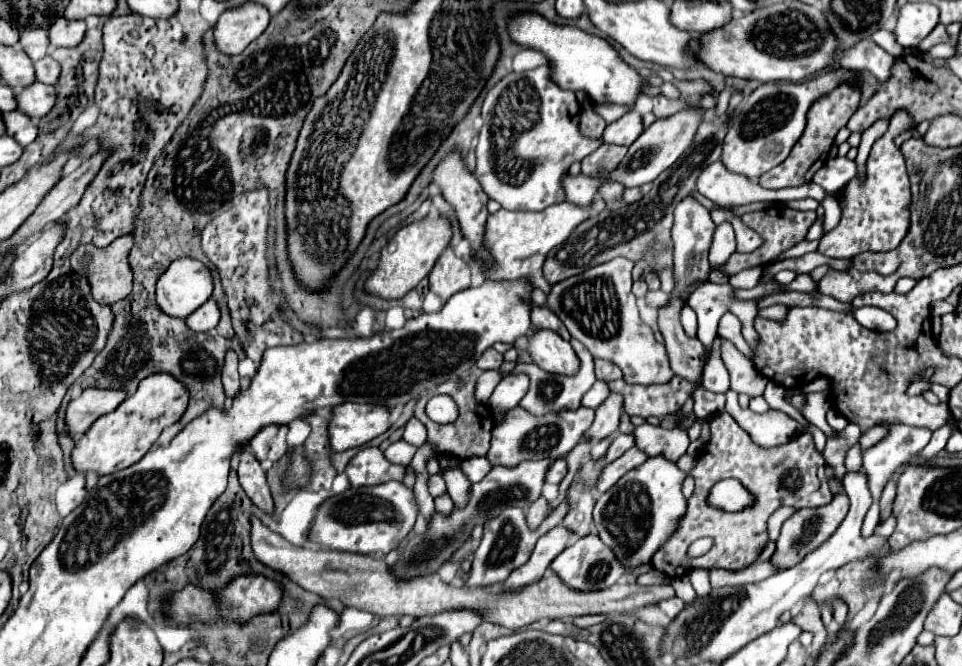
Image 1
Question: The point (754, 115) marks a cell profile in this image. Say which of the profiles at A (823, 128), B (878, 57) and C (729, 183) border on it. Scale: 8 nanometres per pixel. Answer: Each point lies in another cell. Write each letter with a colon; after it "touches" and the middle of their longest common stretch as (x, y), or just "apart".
A: touches (805, 125)
B: touches (851, 69)
C: touches (737, 172)

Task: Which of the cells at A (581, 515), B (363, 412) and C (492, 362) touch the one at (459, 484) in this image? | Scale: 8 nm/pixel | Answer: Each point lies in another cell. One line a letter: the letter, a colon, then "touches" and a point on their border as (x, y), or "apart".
A: apart
B: apart
C: apart

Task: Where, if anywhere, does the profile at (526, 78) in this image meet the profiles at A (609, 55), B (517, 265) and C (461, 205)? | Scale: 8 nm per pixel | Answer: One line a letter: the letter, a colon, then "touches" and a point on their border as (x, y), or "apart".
A: touches (558, 84)
B: touches (531, 210)
C: touches (480, 185)

